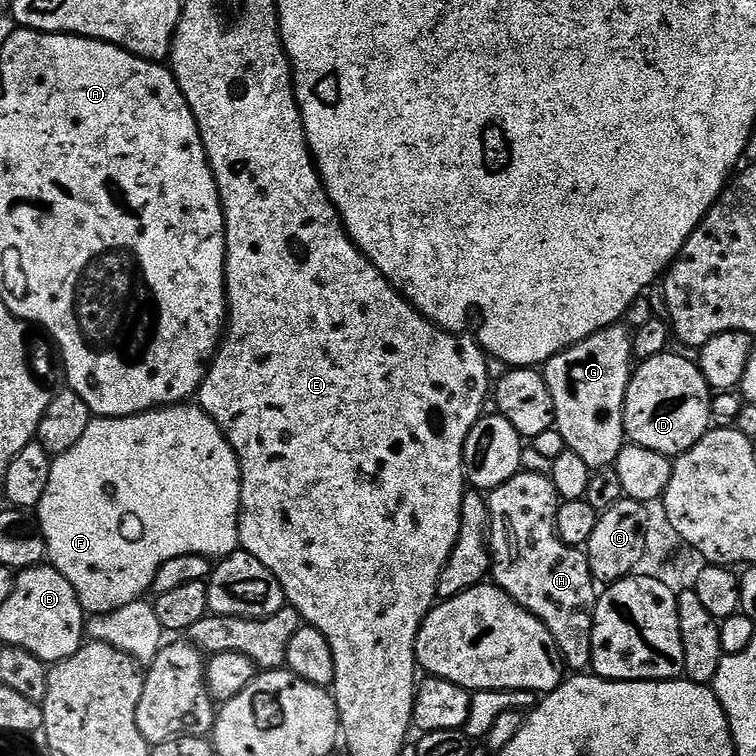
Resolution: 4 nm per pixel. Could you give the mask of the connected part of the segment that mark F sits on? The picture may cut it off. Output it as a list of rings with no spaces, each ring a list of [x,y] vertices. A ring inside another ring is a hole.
[[[192,402],[169,404],[166,408],[152,408],[137,416],[105,416],[94,418],[90,426],[86,426],[86,434],[78,446],[66,450],[66,454],[55,457],[50,470],[50,482],[46,482],[46,494],[42,494],[38,505],[40,512],[39,535],[44,537],[44,545],[48,548],[47,559],[51,567],[57,568],[74,586],[80,595],[80,604],[85,613],[97,614],[118,610],[128,603],[139,601],[151,589],[158,570],[166,562],[183,556],[207,556],[223,558],[231,556],[240,548],[240,463],[230,446],[230,442],[204,409]]]

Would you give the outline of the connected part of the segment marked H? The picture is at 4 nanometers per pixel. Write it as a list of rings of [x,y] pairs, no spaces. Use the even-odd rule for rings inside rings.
[[[518,471],[510,482],[491,489],[486,499],[490,517],[491,583],[538,617],[546,630],[554,634],[565,665],[573,673],[583,673],[592,663],[592,613],[596,611],[598,584],[592,578],[587,551],[571,548],[556,532],[562,501],[551,475]]]

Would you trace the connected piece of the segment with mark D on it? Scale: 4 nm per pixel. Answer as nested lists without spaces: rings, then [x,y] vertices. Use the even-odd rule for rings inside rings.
[[[667,350],[660,356],[641,360],[635,365],[624,403],[625,437],[631,443],[642,446],[646,450],[654,450],[669,458],[675,458],[690,451],[714,424],[712,415],[714,392],[709,388],[699,363],[695,359],[687,360],[684,356],[675,356],[672,352]]]

